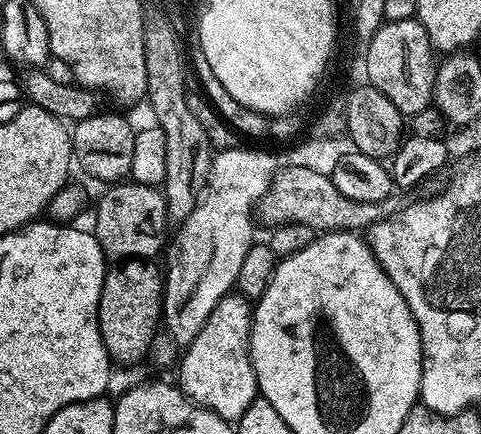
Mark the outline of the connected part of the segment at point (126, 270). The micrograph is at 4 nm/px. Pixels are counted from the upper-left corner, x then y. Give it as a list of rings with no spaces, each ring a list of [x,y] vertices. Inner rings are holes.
[[[129,257],[113,264],[105,272],[98,307],[98,323],[102,343],[117,366],[132,365],[135,361],[145,360],[149,356],[152,341],[161,328],[166,277],[160,274],[156,263],[152,259]]]

